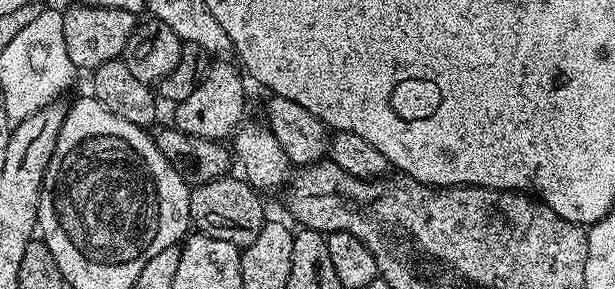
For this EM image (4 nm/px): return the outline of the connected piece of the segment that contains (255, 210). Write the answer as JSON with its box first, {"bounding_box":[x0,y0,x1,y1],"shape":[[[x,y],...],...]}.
{"bounding_box":[191,174,265,249],"shape":[[[234,174],[222,175],[208,183],[198,184],[191,193],[191,222],[200,235],[217,237],[217,241],[229,241],[240,249],[253,245],[257,233],[261,233],[265,216],[260,192],[246,178],[234,179]]]}

